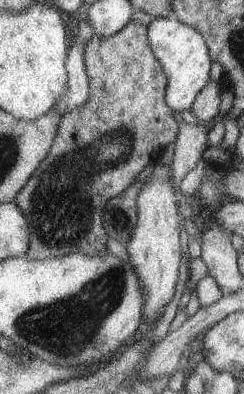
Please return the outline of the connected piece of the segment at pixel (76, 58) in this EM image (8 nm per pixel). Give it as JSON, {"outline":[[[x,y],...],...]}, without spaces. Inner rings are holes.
{"outline":[[[77,36],[71,43],[71,51],[68,57],[67,67],[69,72],[69,89],[68,94],[55,108],[62,114],[84,106],[89,97],[90,77],[87,73],[85,63],[85,54],[87,53],[87,44],[80,41]]]}

